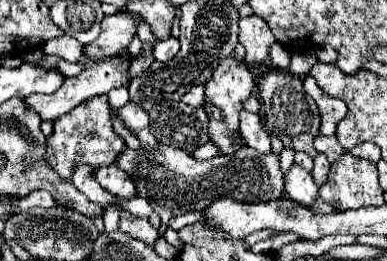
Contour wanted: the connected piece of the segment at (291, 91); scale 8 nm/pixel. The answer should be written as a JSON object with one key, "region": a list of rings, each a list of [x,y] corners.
{"region":[[[271,71],[267,75],[263,75],[263,79],[259,81],[259,97],[263,99],[263,109],[265,109],[265,117],[267,117],[267,129],[275,135],[281,137],[283,141],[287,141],[285,145],[293,151],[305,151],[309,157],[315,157],[317,151],[313,147],[313,139],[319,133],[319,109],[315,105],[315,101],[311,97],[305,95],[303,91],[303,81],[295,75],[289,73],[277,73]]]}

